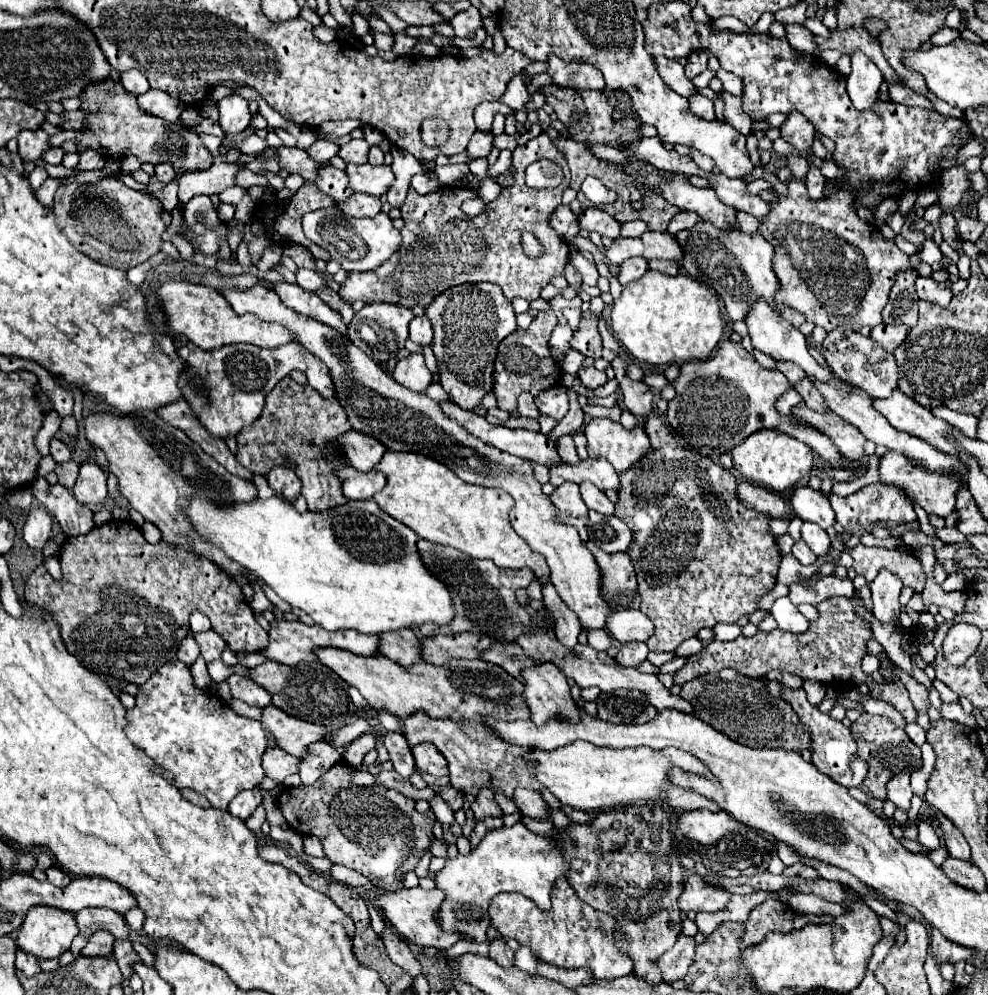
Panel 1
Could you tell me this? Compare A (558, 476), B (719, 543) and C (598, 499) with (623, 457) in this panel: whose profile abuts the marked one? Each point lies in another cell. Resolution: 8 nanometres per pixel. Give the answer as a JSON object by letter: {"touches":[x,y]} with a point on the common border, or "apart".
{"A":{"touches":[607,462]},"B":{"touches":[643,455]},"C":"apart"}

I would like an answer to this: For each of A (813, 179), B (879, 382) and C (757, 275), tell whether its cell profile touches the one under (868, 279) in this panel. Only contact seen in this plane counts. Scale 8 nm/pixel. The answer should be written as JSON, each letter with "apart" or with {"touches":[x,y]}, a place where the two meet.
{"A":{"touches":[808,194]},"B":{"touches":[843,327]},"C":{"touches":[775,273]}}

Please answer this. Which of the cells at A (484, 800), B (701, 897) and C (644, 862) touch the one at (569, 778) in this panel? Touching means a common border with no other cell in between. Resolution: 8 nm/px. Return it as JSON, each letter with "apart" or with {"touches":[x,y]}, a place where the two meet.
{"A":"apart","B":"apart","C":{"touches":[628,805]}}

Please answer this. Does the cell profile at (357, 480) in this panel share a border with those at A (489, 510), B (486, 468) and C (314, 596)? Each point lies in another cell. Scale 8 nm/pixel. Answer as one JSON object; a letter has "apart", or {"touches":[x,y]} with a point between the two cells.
{"A":{"touches":[385,483]},"B":"apart","C":{"touches":[361,498]}}

